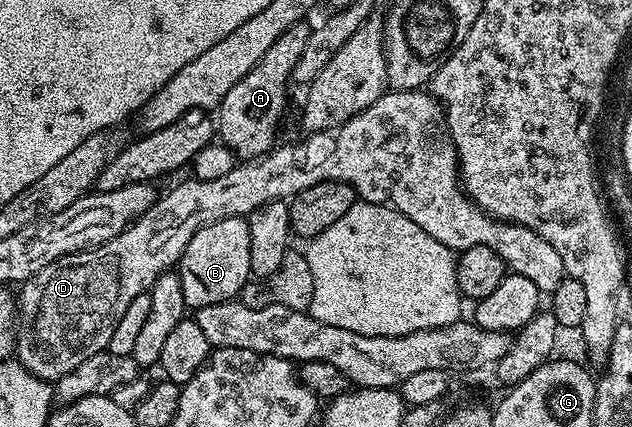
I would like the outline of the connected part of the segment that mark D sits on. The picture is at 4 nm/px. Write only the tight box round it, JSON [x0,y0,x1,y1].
[16,90,566,382]

